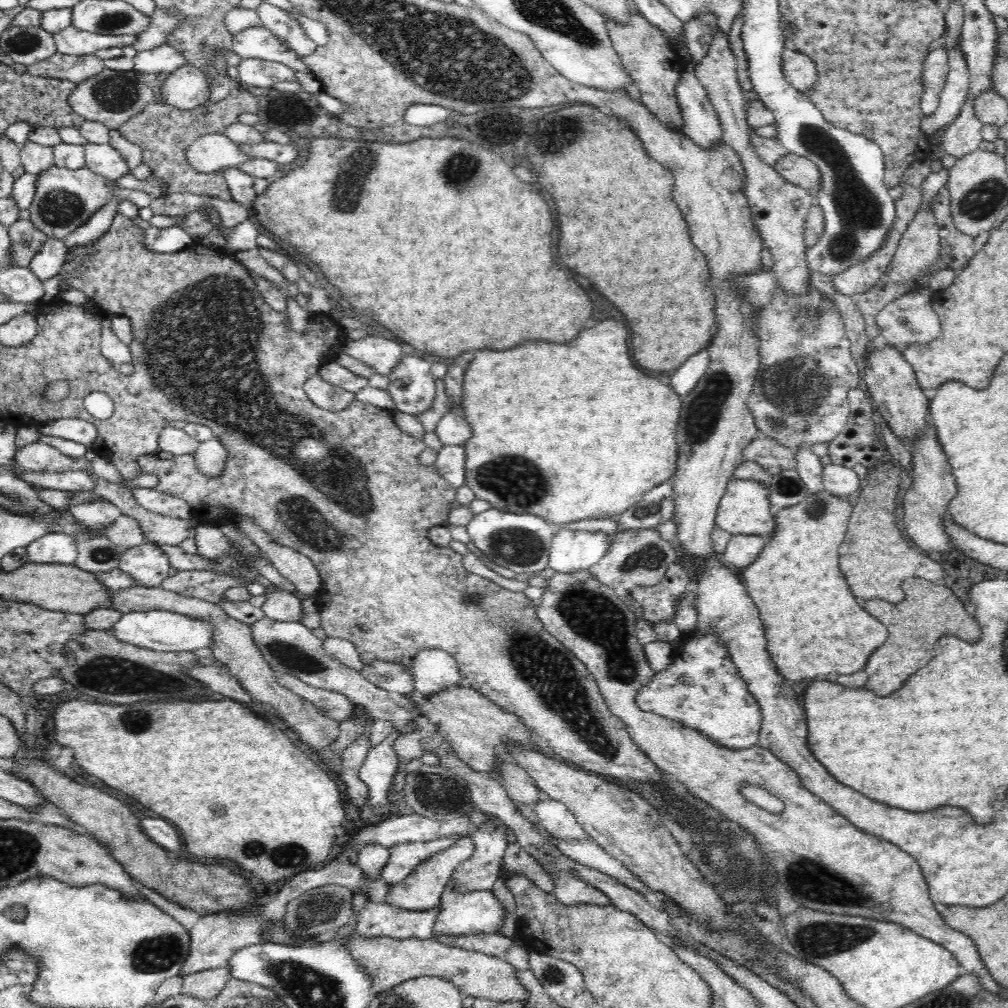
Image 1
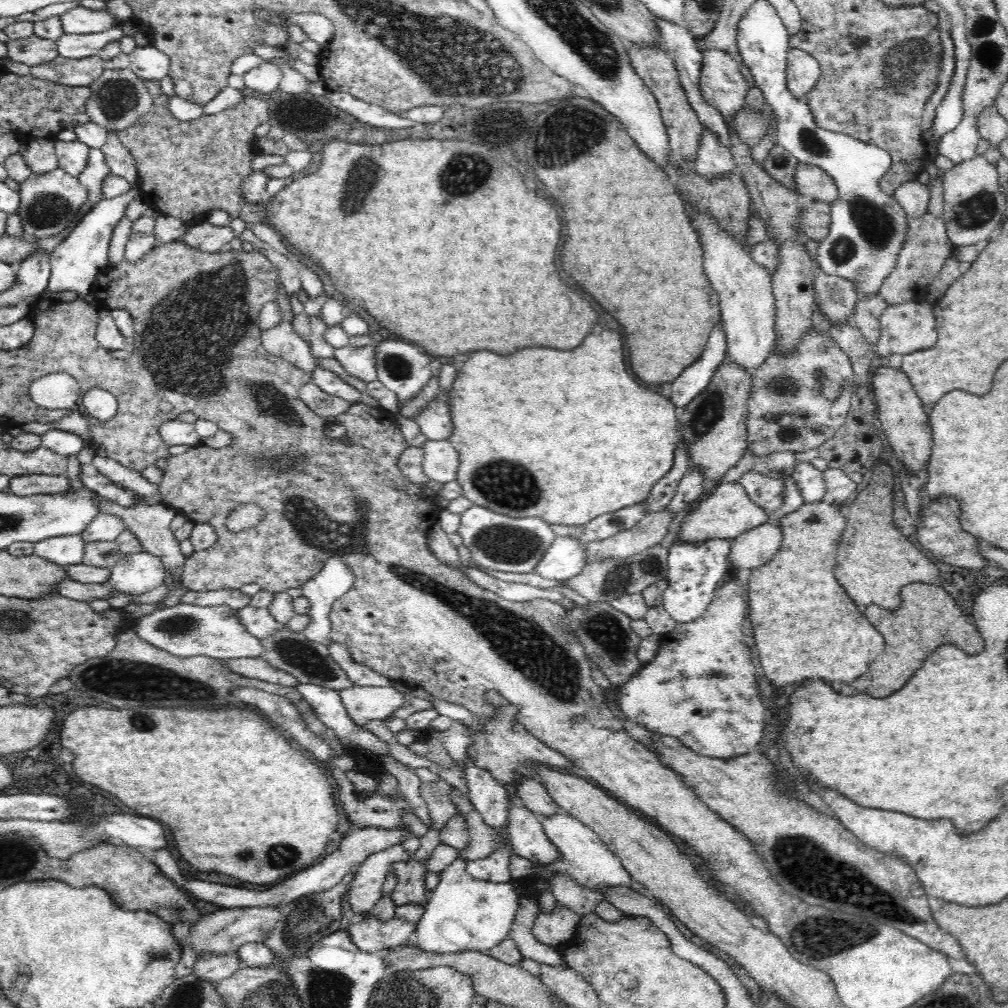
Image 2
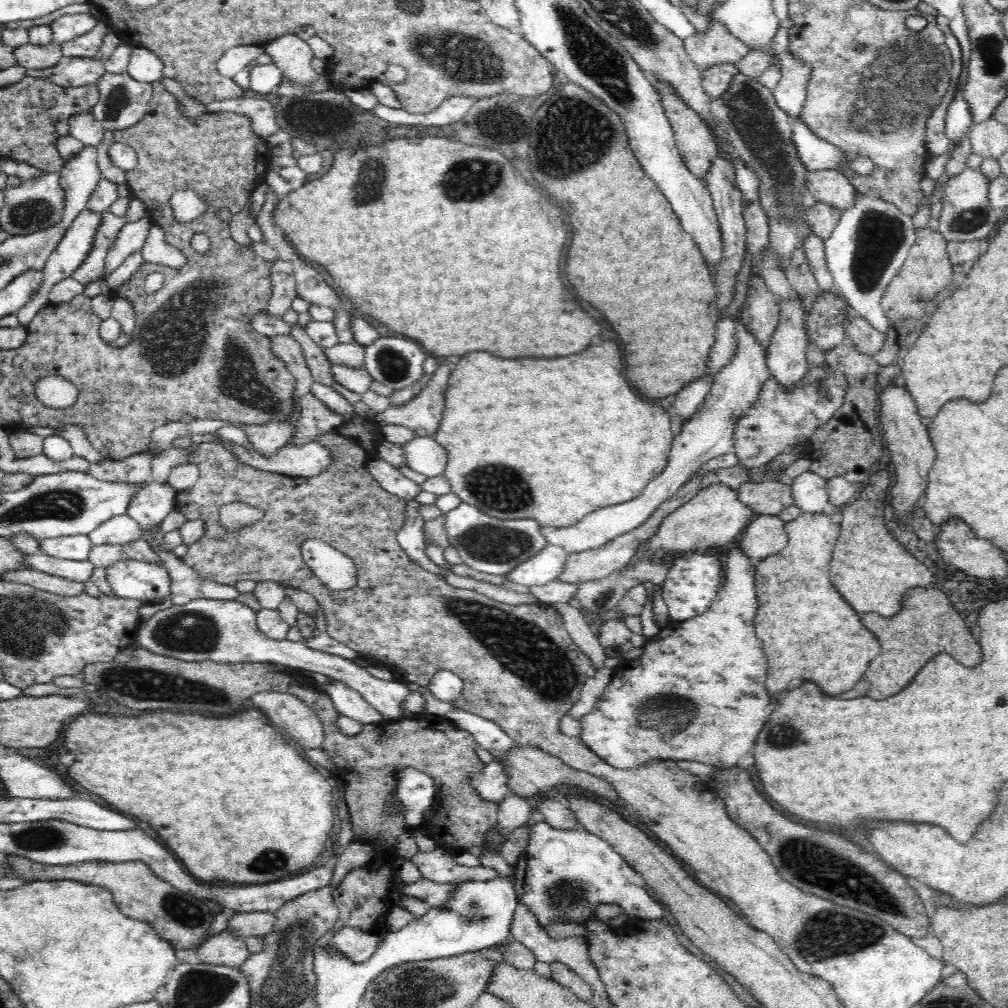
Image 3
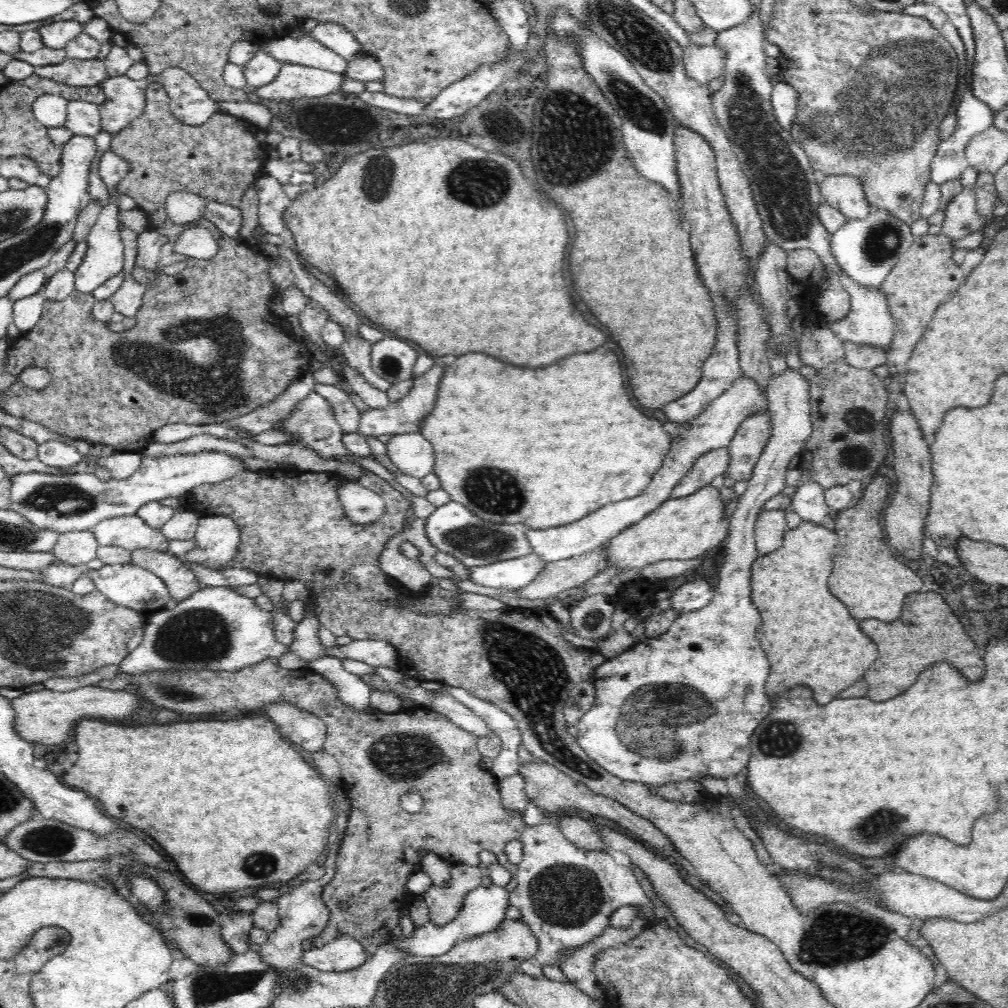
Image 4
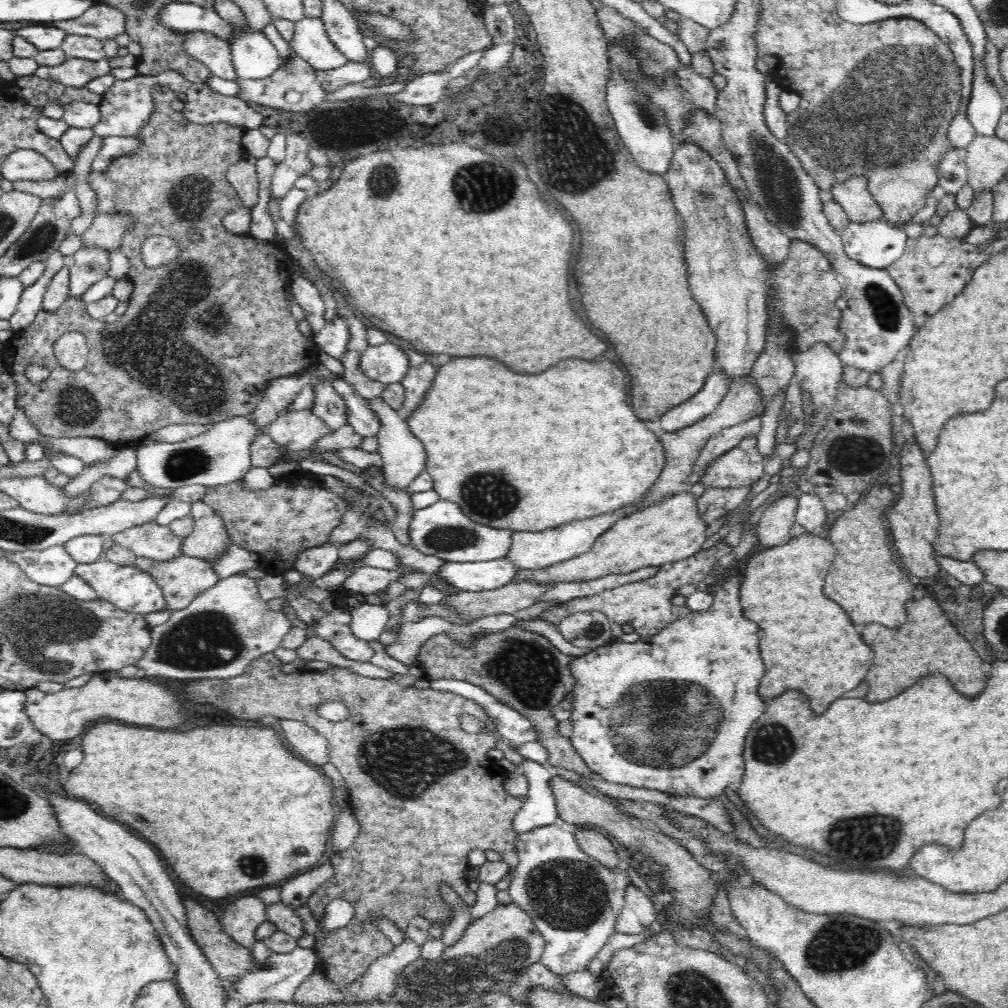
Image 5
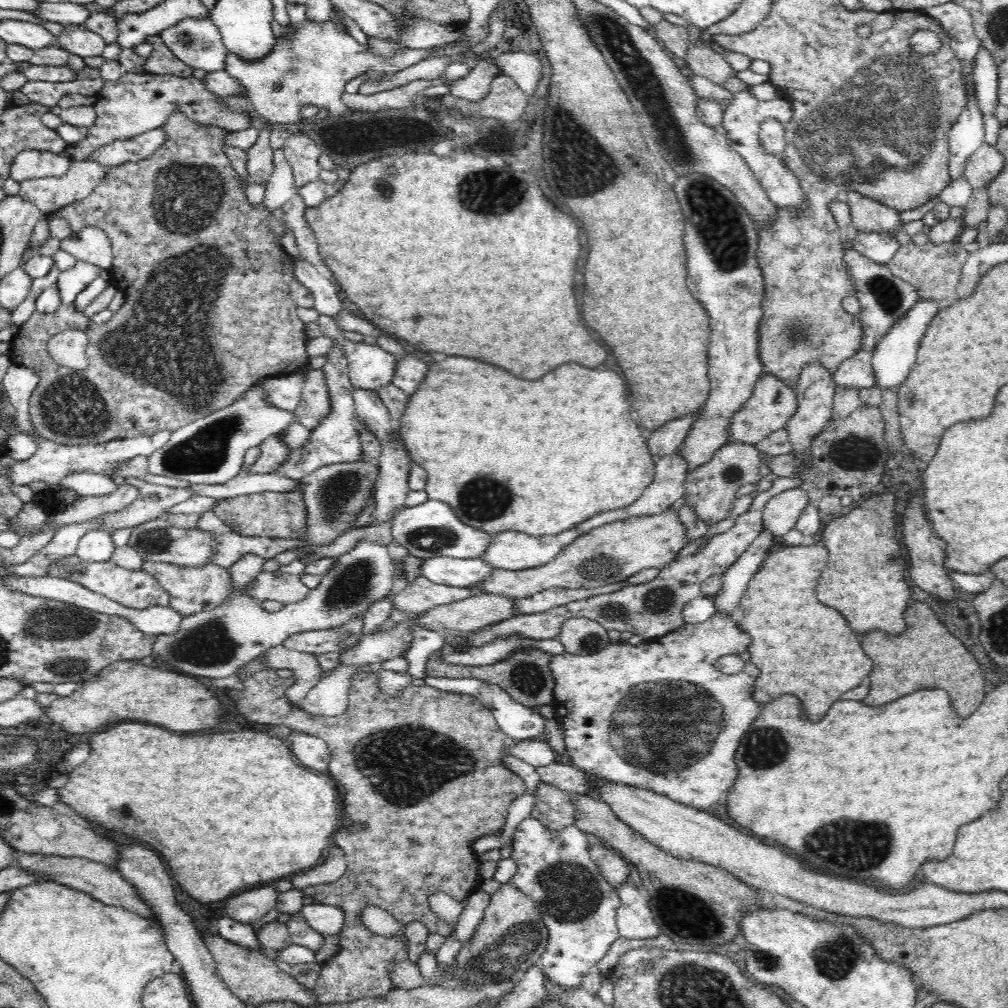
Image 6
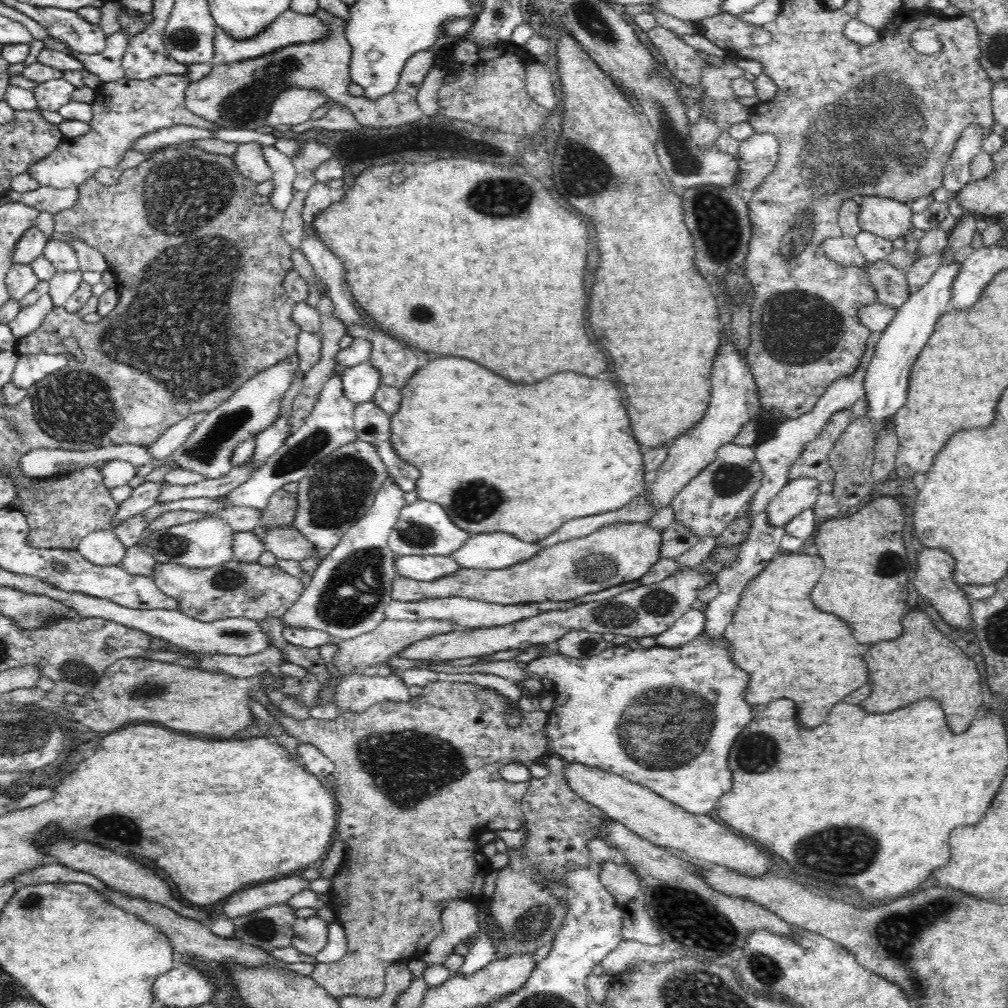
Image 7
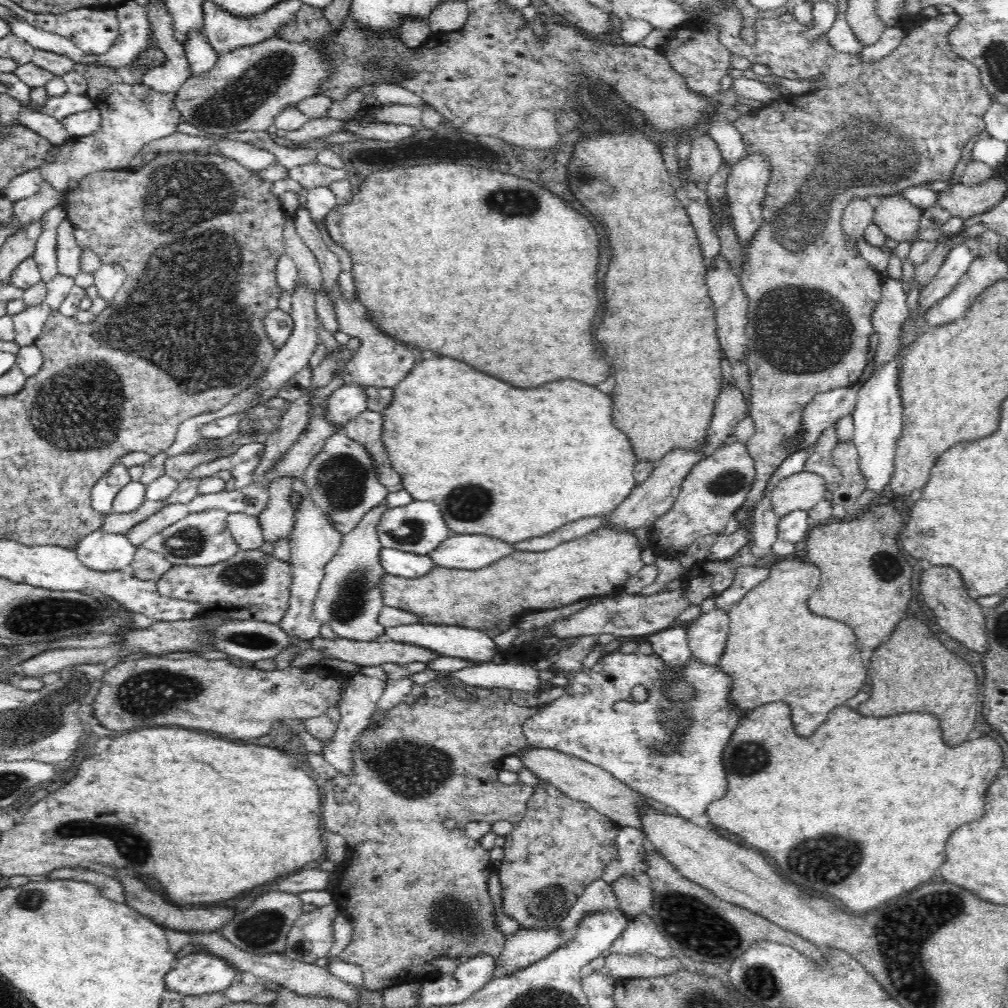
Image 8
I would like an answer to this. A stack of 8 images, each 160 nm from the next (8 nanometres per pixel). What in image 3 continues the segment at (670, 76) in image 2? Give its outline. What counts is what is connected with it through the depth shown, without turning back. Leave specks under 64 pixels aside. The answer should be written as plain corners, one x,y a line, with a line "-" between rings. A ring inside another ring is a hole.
657,79
651,80
654,82
658,93
660,93
665,113
674,131
676,146
682,155
684,164
696,178
702,181
706,180
706,176
708,176
708,172
710,172
710,166
712,166
714,158
719,154
718,144
714,141
712,130
710,130
709,126
696,114
696,111
692,110
675,93
675,90
667,84
667,82

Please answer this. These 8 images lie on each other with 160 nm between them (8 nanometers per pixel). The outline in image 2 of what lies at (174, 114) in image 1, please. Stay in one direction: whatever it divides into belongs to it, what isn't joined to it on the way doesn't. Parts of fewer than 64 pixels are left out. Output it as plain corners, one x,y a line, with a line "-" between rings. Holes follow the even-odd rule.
146,80
146,87
153,98
151,109
139,121
126,130
117,133
120,142
131,152
137,168
137,186
141,198
149,207
164,213
172,221
193,225
205,221
210,210
225,210
232,219
238,218
246,201
242,199
240,184
248,178
252,170
252,160
261,154
254,146
255,129
269,121
269,108
266,100
244,96
242,104
222,110
218,114
203,114
190,121
180,121
168,109
168,95
161,89
160,80

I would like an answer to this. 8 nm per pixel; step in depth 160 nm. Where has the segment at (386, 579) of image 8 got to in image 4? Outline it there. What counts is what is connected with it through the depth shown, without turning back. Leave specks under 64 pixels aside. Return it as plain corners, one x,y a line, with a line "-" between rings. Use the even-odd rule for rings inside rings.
706,485
686,498
670,498
660,504
640,522
611,538
601,550
611,566
637,571
660,560
688,560
704,552
713,552
722,547
729,533
730,523
724,518
724,506
719,489

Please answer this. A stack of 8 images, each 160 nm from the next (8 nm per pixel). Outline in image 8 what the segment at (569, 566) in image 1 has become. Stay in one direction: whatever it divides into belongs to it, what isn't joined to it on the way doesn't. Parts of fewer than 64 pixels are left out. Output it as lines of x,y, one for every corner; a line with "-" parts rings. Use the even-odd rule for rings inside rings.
384,547
379,559
386,573
404,578
423,577
435,567
429,555
419,555
394,548

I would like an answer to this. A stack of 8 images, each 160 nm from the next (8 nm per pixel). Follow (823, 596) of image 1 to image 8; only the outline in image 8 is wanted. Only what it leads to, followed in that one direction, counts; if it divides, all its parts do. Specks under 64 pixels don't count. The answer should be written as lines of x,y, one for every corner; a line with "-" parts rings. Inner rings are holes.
793,558
779,559
776,560
771,566
768,567
769,574
768,578
764,582
760,582
760,586
752,588
748,594
744,595
744,598
740,599
740,602
732,604
727,609
729,614
729,634
724,648
724,652
721,656
721,659
717,663
721,667
721,670
732,678
732,690
730,690
729,700
732,700
736,706
740,706
742,710
754,710
756,706
760,704
766,704
766,702
776,702
776,700
784,700
790,704
792,708
792,722
794,722
794,728
796,728
796,734
808,738
814,734
814,730
828,718
828,714
836,708
836,706
842,706
848,698
856,696
860,692
860,688
864,686
866,682
866,668
862,664
862,658
860,658
860,652
856,650
856,636
854,632
850,630
850,626
846,626
844,622
836,622
832,618
820,618
820,616
814,616
806,602
810,598
812,592
818,590
818,582
820,582
821,570
811,562
804,561
794,561

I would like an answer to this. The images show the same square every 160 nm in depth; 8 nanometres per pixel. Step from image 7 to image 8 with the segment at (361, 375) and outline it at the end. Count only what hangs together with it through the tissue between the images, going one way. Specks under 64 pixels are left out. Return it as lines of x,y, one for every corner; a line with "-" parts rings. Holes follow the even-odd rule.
345,382
338,390
334,390
325,402
327,420
337,426
345,426
352,418
364,412
368,400
364,387
355,382

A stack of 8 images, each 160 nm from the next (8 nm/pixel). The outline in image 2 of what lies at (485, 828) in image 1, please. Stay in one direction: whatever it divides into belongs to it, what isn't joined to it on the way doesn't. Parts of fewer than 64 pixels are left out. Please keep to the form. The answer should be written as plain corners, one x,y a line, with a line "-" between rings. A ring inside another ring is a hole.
472,764
464,770
468,798
482,815
486,824
501,829
507,821
512,796
502,783
498,783
488,770
-
511,841
507,842
507,846
499,849
498,851
494,852
494,854
490,854
488,858
484,858
482,860
475,860
475,861
468,861
466,862
466,870
467,873
476,880
483,880
483,881
492,881
492,882
508,882
511,880
511,874
509,871
509,860
511,854
513,852

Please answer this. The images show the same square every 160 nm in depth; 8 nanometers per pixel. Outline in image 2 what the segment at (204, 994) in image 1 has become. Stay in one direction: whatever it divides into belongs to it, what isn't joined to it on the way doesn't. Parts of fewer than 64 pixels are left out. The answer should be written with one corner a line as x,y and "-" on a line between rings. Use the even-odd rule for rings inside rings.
237,951
226,954
204,953
197,958
193,973
201,980
208,980
218,985
232,976
241,966

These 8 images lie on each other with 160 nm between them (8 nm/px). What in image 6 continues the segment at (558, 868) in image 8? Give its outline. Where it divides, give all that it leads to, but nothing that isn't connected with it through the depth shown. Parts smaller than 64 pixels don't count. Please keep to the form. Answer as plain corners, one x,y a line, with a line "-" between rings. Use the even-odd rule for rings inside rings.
538,783
531,817
539,820
550,832
560,832
576,822
576,806
572,805
572,793
548,784
-
508,881
502,883
500,888
491,894
491,901
482,922
476,934
473,934
470,944
460,949
456,956
456,964
449,966
440,962
438,965
450,974
451,982
447,985
482,986
506,978
512,978
513,982
518,983
532,965
540,963
548,938
548,927
544,925
534,901

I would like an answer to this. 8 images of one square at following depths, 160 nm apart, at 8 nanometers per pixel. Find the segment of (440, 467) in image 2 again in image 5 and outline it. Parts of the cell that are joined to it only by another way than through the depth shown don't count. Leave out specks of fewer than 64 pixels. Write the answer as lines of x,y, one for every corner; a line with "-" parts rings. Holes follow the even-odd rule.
381,397
368,400
368,404
381,422
377,438
378,451
383,459
383,465
380,468
383,474
383,483
392,490
405,491
409,488
410,483
425,469
427,461
425,446
412,434
409,424
399,414
399,411
388,406

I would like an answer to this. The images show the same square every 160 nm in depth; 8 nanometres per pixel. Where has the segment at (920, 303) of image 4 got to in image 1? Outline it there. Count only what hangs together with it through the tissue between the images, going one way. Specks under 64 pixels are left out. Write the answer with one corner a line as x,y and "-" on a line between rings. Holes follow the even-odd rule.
933,199
930,208
918,211
904,232
885,274
891,282
908,285
910,280
934,265
940,257
941,237
932,204

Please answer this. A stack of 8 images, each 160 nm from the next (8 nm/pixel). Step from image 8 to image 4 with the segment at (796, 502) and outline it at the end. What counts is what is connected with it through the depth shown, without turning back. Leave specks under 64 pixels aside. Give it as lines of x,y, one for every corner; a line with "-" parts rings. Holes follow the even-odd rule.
786,509
760,511
755,526
755,541
758,556
774,552
782,546
787,532

